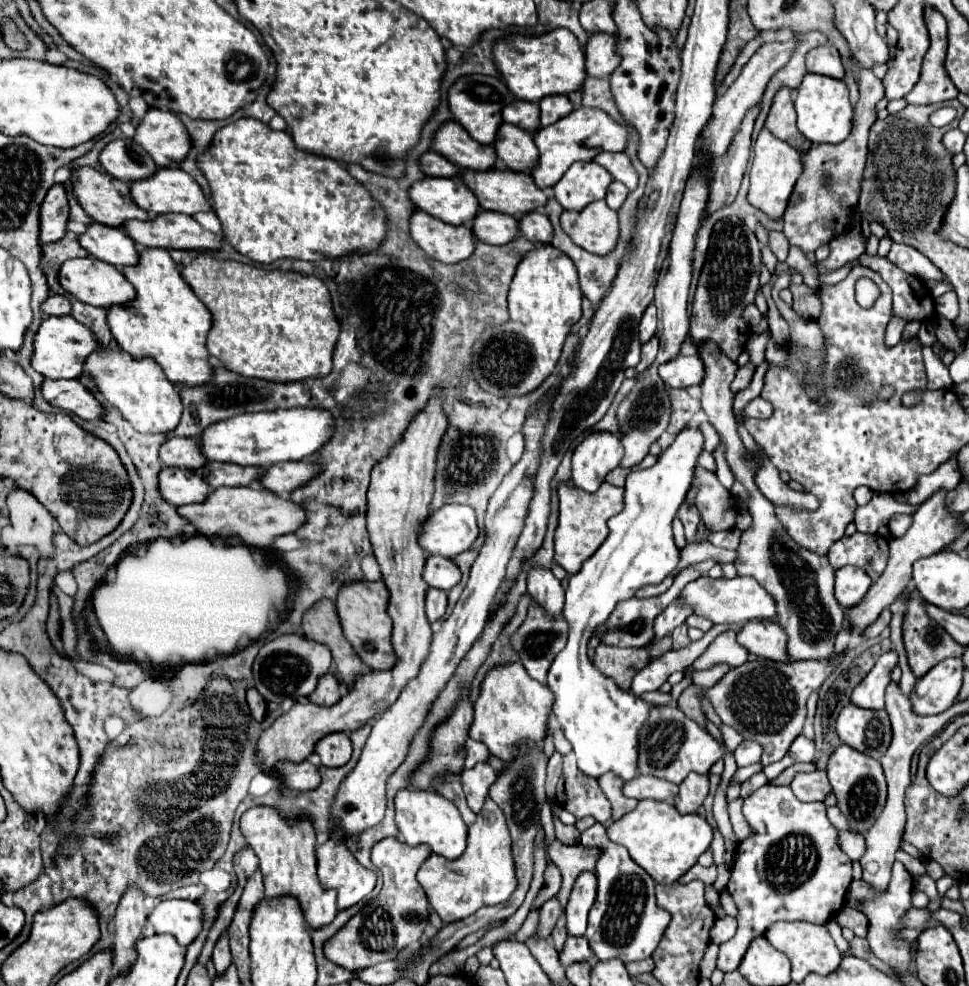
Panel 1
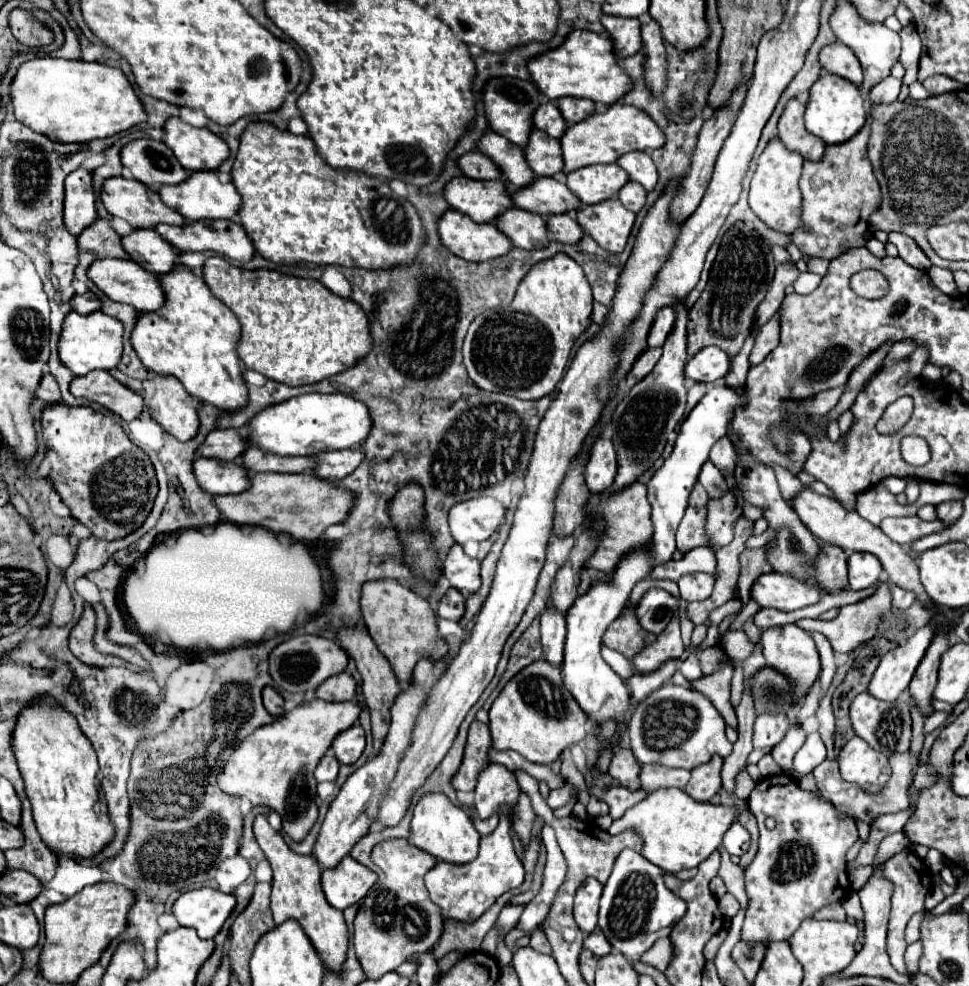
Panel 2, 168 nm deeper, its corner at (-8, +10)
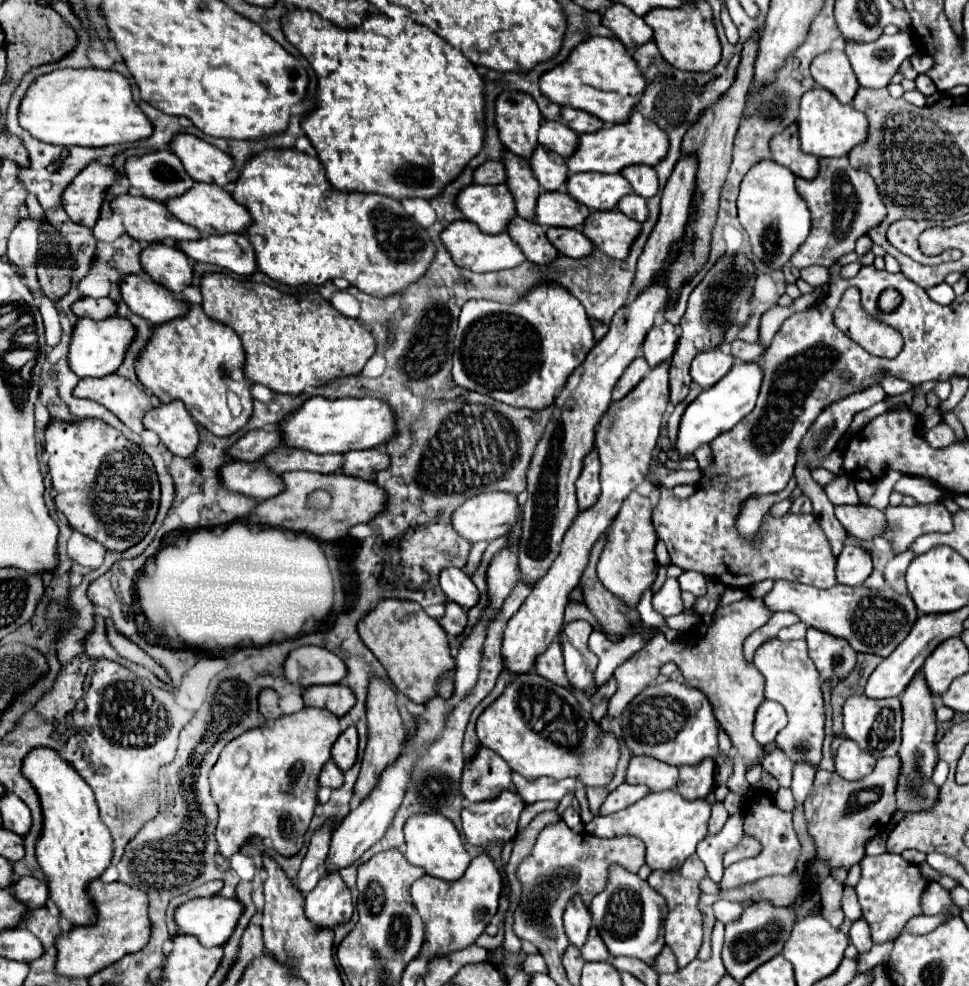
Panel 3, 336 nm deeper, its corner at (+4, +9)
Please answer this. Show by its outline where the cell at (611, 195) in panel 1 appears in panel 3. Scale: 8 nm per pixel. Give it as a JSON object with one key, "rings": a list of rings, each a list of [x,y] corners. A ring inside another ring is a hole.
{"rings":[[[626,194],[620,202],[618,202],[618,210],[624,212],[628,218],[634,218],[638,222],[644,222],[644,218],[648,218],[648,208],[644,198],[640,198],[638,194]]]}

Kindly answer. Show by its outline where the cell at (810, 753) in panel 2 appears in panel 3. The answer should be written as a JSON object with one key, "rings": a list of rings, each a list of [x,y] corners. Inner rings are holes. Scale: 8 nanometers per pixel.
{"rings":[[[798,762],[794,764],[794,772],[792,772],[792,794],[796,804],[802,804],[808,796],[808,790],[812,790],[812,780],[816,774],[816,766],[812,766],[810,762]]]}

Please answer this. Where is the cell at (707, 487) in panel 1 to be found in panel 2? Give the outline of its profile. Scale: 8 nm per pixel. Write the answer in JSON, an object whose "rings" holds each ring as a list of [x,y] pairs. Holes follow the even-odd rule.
{"rings":[[[707,460],[698,476],[698,483],[708,491],[710,498],[716,499],[722,497],[728,491],[726,479],[722,477],[722,473],[716,469],[716,465],[712,465],[712,461]]]}

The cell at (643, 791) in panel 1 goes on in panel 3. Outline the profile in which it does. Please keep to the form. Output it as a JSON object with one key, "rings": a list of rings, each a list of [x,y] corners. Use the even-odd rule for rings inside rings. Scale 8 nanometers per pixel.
{"rings":[[[632,756],[626,772],[626,782],[644,784],[650,792],[672,790],[678,784],[678,768],[666,762],[656,762],[654,758]]]}

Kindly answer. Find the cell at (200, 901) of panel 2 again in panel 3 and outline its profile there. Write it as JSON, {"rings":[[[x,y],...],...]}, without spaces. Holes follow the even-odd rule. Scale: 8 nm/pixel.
{"rings":[[[208,896],[192,898],[180,904],[174,912],[174,920],[182,934],[196,936],[204,946],[222,946],[238,918],[242,914],[242,904],[236,898]]]}

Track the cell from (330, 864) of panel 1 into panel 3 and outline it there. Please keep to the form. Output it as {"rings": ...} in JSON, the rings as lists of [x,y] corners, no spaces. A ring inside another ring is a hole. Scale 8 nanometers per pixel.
{"rings":[[[328,872],[324,878],[320,878],[316,888],[306,894],[306,916],[320,928],[334,928],[336,924],[348,922],[352,918],[352,910],[352,894],[338,872]]]}

